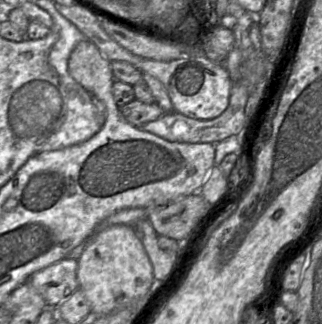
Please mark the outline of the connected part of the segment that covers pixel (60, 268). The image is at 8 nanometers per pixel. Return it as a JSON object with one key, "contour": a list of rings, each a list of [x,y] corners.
{"contour":[[[64,258],[35,272],[28,282],[42,295],[47,307],[56,308],[78,289],[78,260]]]}

